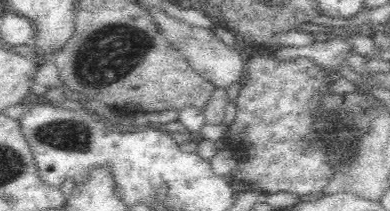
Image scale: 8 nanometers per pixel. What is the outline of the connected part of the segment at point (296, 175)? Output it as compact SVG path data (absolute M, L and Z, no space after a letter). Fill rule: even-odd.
M247 55L247 69L241 95L237 97L237 119L229 127L233 143L251 141L255 149L247 153L233 173L241 181L257 181L251 189L261 189L263 195L291 193L311 195L323 191L331 181L331 161L327 157L327 139L319 139L315 131L315 111L321 107L321 99L331 95L331 83L343 75L335 71L323 71L309 59L279 61L263 55ZM239 131L247 131L243 139L237 139Z

